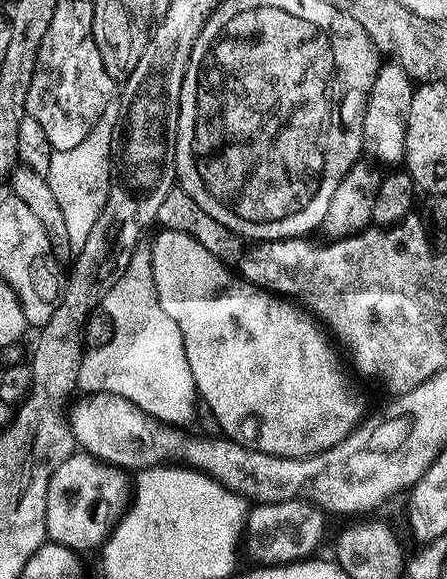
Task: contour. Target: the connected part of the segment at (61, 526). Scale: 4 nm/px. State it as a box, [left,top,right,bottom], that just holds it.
[45,452,129,550]

